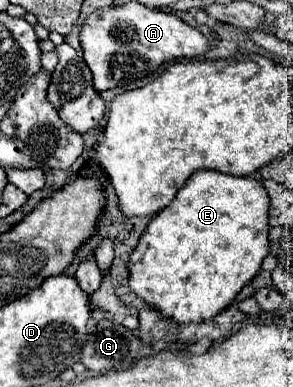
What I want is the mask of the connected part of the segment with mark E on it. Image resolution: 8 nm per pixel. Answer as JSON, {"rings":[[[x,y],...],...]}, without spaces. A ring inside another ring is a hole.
{"rings":[[[198,170],[194,172],[186,184],[180,188],[180,192],[176,194],[176,198],[162,210],[158,212],[152,222],[146,228],[146,234],[142,234],[134,254],[130,256],[130,288],[134,290],[136,296],[140,296],[144,302],[148,302],[152,308],[156,308],[162,316],[166,318],[174,318],[180,324],[198,324],[204,320],[214,318],[216,314],[220,314],[228,304],[232,304],[232,300],[240,294],[240,290],[252,282],[252,278],[258,274],[262,260],[268,256],[270,252],[270,240],[268,240],[268,208],[270,208],[270,196],[266,194],[264,186],[260,180],[248,178],[248,176],[230,176],[224,172],[216,172],[216,170]]]}

